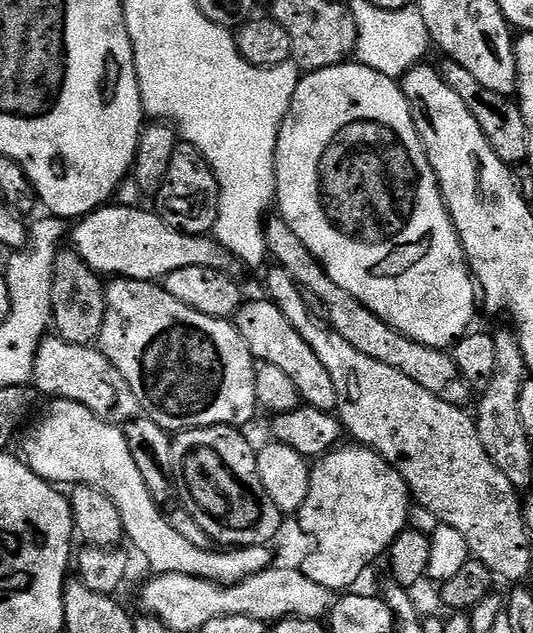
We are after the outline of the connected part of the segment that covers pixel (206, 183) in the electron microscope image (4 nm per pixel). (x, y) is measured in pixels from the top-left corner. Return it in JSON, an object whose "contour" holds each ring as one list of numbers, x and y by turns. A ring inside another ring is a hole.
{"contour":[[187,143,177,144,174,159,170,159,170,171,166,171,166,179,160,188,158,200,161,205,160,217,166,219,166,223,170,223,175,229,197,235,208,235,215,230,216,220,220,214,220,188,216,172,198,151,198,147]]}

